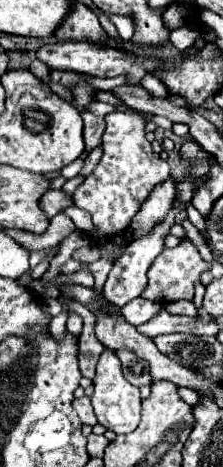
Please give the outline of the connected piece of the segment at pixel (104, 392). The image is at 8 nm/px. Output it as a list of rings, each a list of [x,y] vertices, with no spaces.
[[[105,350],[97,362],[97,374],[93,378],[95,392],[91,396],[91,404],[95,408],[95,416],[99,424],[103,424],[107,430],[113,430],[115,434],[129,434],[137,428],[139,424],[139,414],[141,414],[141,396],[139,388],[129,384],[123,376],[121,370],[121,360],[113,350]]]

